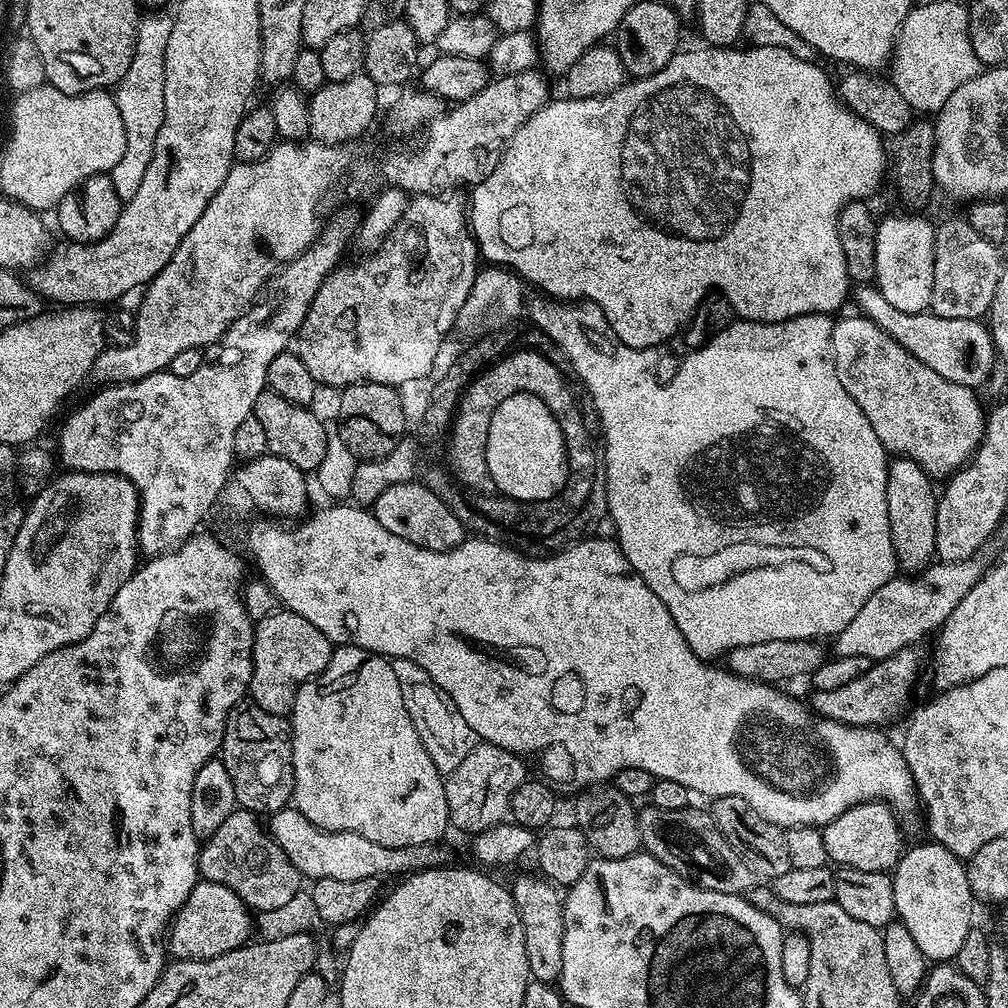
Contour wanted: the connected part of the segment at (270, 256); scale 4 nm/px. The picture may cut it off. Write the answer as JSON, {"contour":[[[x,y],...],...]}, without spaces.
{"contour":[[[280,140],[258,162],[246,162],[245,164],[239,162],[233,163],[231,170],[226,174],[226,182],[222,182],[222,186],[218,186],[218,194],[214,194],[214,198],[210,198],[206,210],[202,210],[202,218],[198,218],[198,222],[194,222],[194,226],[190,226],[190,234],[186,234],[186,238],[182,238],[182,242],[178,246],[178,250],[174,250],[170,262],[166,262],[166,266],[162,271],[143,289],[144,297],[140,300],[140,309],[135,309],[134,312],[134,339],[132,343],[105,347],[92,364],[91,379],[93,381],[96,379],[98,382],[97,385],[100,386],[125,384],[131,380],[141,380],[155,372],[165,371],[170,361],[174,358],[174,354],[182,354],[182,350],[190,350],[191,348],[204,350],[207,349],[208,345],[220,340],[225,330],[247,308],[252,307],[257,297],[265,291],[268,281],[285,264],[289,264],[296,256],[301,256],[311,246],[325,227],[326,221],[324,221],[324,215],[343,198],[344,192],[348,192],[350,199],[356,200],[359,198],[360,191],[363,188],[371,186],[372,179],[376,176],[375,162],[366,153],[351,152],[352,150],[351,147],[342,144],[330,145],[315,142],[297,142],[295,140]]]}

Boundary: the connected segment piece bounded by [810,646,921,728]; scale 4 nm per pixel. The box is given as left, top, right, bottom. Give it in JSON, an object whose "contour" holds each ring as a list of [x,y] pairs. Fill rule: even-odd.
{"contour":[[[913,646],[898,650],[890,658],[873,663],[862,674],[862,678],[854,678],[846,686],[829,692],[813,691],[810,707],[818,716],[826,720],[837,720],[843,724],[852,724],[856,728],[884,726],[887,720],[892,720],[908,704],[912,691],[916,688],[916,679],[920,676],[920,651]]]}

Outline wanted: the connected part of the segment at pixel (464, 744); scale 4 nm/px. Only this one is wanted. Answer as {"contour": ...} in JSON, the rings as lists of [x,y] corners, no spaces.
{"contour":[[[409,660],[391,661],[394,674],[398,678],[398,687],[402,689],[402,702],[406,702],[406,710],[410,714],[410,722],[414,722],[414,730],[418,730],[418,738],[422,738],[422,746],[426,746],[426,754],[434,762],[434,766],[441,774],[447,774],[458,770],[458,765],[462,763],[462,758],[470,754],[478,743],[478,737],[474,730],[466,723],[466,718],[458,714],[458,706],[439,688],[418,666]]]}

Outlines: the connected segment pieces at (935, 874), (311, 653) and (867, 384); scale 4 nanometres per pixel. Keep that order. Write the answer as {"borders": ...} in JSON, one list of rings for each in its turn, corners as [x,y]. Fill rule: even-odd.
{"borders":[[[[935,842],[909,847],[891,873],[894,886],[895,919],[910,930],[918,950],[930,962],[955,961],[966,934],[974,926],[974,897],[968,881],[965,861],[946,846]],[[912,848],[912,849],[911,849]]],[[[277,610],[259,617],[255,621],[252,634],[252,677],[247,691],[251,703],[275,716],[287,717],[291,713],[296,691],[306,681],[313,680],[322,670],[326,670],[333,651],[334,645],[331,640],[326,638],[326,634],[322,634],[322,630],[318,630],[318,626],[306,622],[306,618],[302,618],[298,614],[287,610]]],[[[863,314],[837,319],[832,325],[832,361],[838,374],[838,382],[848,391],[850,398],[858,402],[866,422],[874,426],[874,434],[882,442],[885,452],[893,457],[905,456],[933,478],[951,477],[953,472],[963,468],[976,453],[976,447],[984,437],[986,408],[980,405],[977,393],[971,388],[942,378],[930,366],[918,362],[894,338],[890,338],[875,322]]]]}

